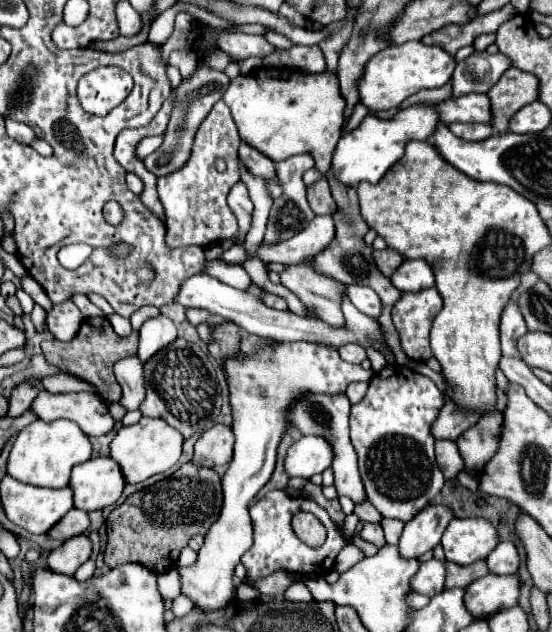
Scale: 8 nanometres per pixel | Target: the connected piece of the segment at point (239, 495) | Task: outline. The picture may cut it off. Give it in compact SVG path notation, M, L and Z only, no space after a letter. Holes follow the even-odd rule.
M291 341L291 343L273 343L271 347L269 345L261 345L255 353L239 353L237 357L229 357L229 359L225 359L225 373L227 373L227 383L229 383L229 403L231 403L231 413L233 413L233 423L231 423L231 431L233 431L233 435L235 435L235 447L233 447L233 459L231 459L231 463L229 463L229 469L227 469L227 473L225 473L225 477L223 477L223 511L221 511L221 515L219 515L219 519L211 525L211 529L207 531L207 535L205 535L205 543L203 543L203 547L201 547L201 551L199 551L199 557L197 557L197 563L195 565L191 565L191 567L183 567L183 569L179 569L179 573L181 573L181 585L183 585L183 593L187 595L187 597L191 597L193 601L195 601L195 605L199 607L199 609L203 609L203 611L217 611L217 609L223 609L231 599L233 599L233 571L235 571L235 565L241 561L241 555L245 553L245 551L249 551L249 547L251 547L251 535L253 535L253 529L251 529L251 519L249 519L249 511L247 511L247 507L249 507L249 503L251 503L251 499L255 497L255 493L259 493L259 489L271 479L271 475L273 475L273 469L275 469L275 461L277 461L277 447L279 447L279 443L281 443L281 437L285 435L285 431L287 431L287 427L291 425L291 419L289 419L289 413L291 413L291 405L295 405L295 401L299 401L303 395L307 395L307 393L325 393L325 395L339 395L339 393L345 393L345 389L347 389L347 385L349 383L353 383L353 381L371 381L371 377L373 377L373 371L365 371L361 365L351 365L351 363L347 363L347 361L343 361L341 357L339 357L339 351L337 351L337 347L329 347L329 345L323 345L323 343L311 343L311 341ZM247 397L259 397L259 409L237 409L237 407L243 407L243 401L247 401Z

